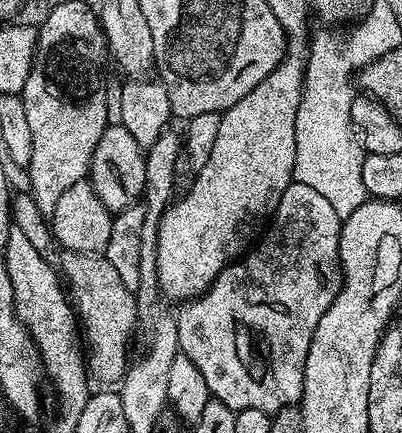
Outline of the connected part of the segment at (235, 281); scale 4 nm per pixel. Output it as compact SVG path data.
M293 180L289 188L285 188L266 227L267 235L259 243L256 241L238 260L228 264L213 279L211 287L198 298L188 301L183 311L178 311L180 351L197 364L214 401L236 412L261 408L261 412L273 415L302 399L305 356L313 332L343 286L343 269L339 266L340 225L341 219L325 196L309 188L309 184Z

